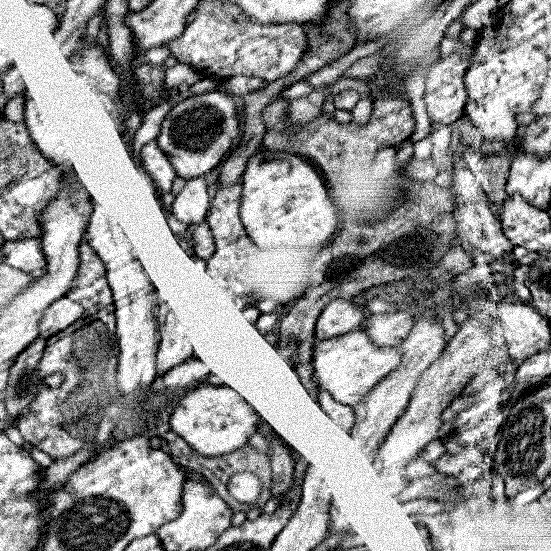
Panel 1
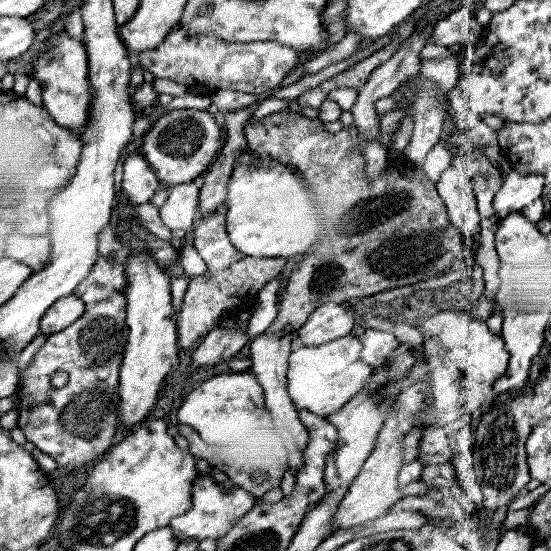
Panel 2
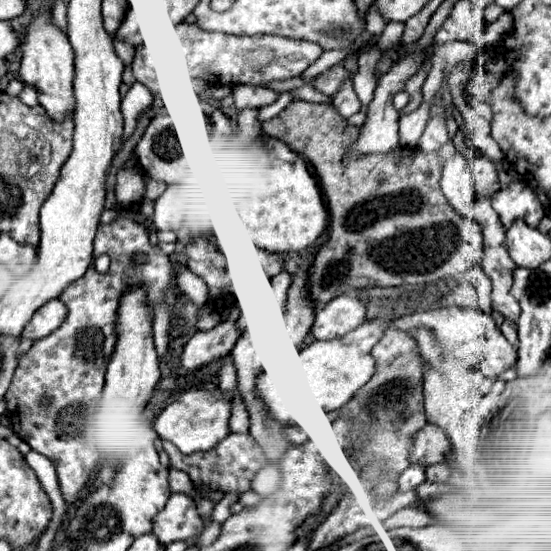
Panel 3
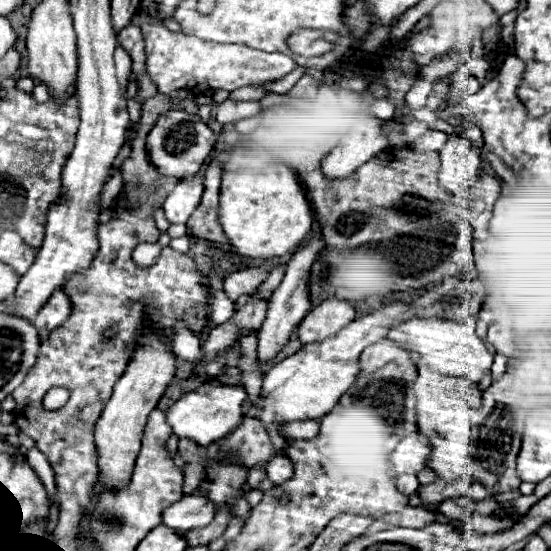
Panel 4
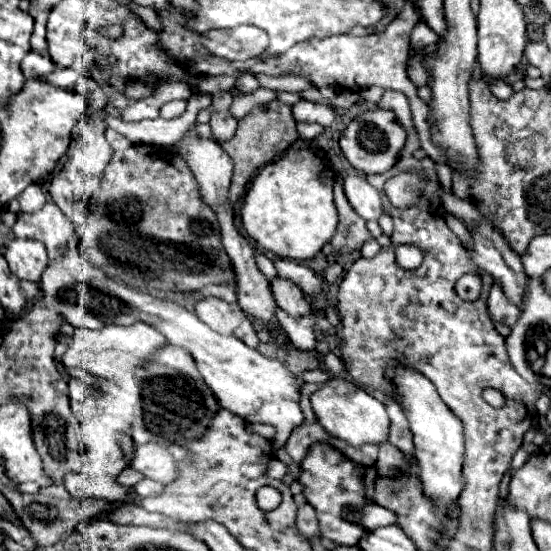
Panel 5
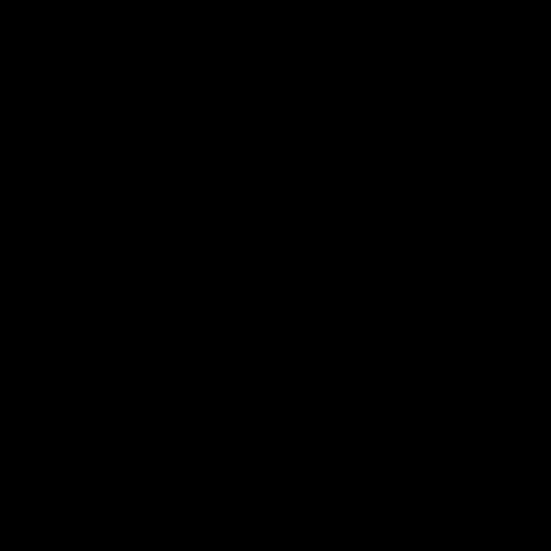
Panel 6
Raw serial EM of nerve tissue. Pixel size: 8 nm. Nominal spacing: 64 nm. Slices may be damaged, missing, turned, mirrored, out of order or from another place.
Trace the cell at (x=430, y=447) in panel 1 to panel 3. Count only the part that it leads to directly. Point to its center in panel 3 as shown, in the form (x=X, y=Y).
(x=415, y=475)

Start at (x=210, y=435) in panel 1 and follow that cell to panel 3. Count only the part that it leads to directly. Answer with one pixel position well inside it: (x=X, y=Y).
(x=198, y=421)

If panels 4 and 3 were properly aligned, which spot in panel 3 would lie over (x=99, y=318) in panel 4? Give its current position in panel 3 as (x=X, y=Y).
(x=85, y=325)

